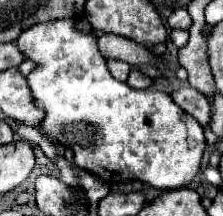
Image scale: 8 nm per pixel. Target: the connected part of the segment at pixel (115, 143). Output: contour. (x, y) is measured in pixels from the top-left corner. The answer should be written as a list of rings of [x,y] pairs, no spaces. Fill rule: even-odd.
[[[70,18],[34,24],[34,28],[28,28],[16,40],[22,54],[38,64],[38,68],[30,72],[28,82],[34,94],[34,102],[46,110],[46,118],[40,126],[42,136],[62,146],[68,144],[76,166],[92,172],[104,182],[120,184],[126,180],[138,180],[148,182],[150,186],[160,190],[186,186],[198,174],[200,160],[206,148],[202,126],[194,116],[188,116],[178,104],[174,104],[174,100],[166,92],[134,90],[128,84],[116,80],[110,74],[96,40],[98,36],[94,32],[80,34],[74,28],[74,20]]]

